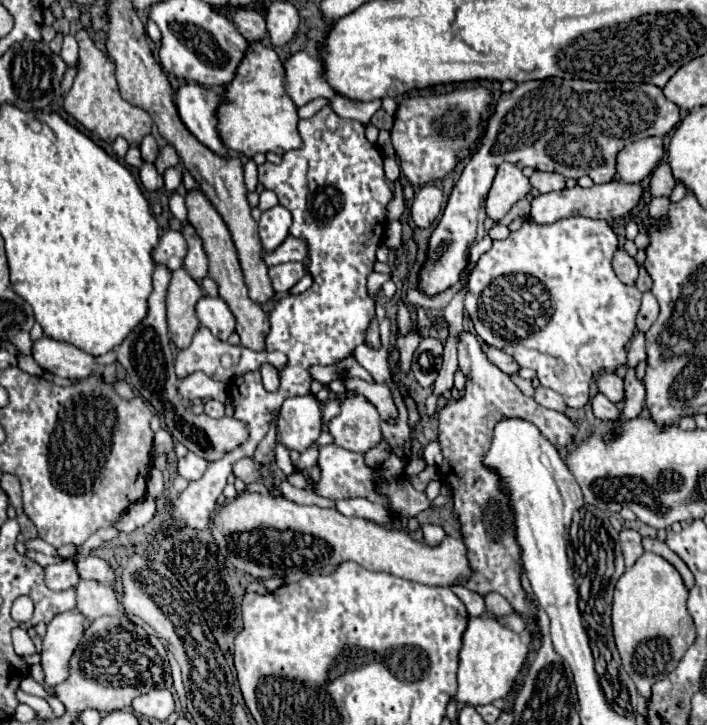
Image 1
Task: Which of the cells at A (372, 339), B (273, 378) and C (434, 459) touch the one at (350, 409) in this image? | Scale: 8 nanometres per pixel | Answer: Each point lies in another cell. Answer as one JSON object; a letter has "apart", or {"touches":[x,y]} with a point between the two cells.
{"A":"apart","B":"apart","C":"apart"}

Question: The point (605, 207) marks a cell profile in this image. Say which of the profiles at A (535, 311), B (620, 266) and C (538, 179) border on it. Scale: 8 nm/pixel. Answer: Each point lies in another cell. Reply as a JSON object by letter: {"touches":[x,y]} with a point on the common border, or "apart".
{"A":{"touches":[570,217]},"B":"apart","C":{"touches":[553,191]}}

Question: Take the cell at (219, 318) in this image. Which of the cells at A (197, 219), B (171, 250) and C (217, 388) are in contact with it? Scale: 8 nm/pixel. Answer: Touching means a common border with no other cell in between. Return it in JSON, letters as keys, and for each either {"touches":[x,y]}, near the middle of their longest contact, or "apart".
{"A":{"touches":[229,311]},"B":"apart","C":"apart"}

